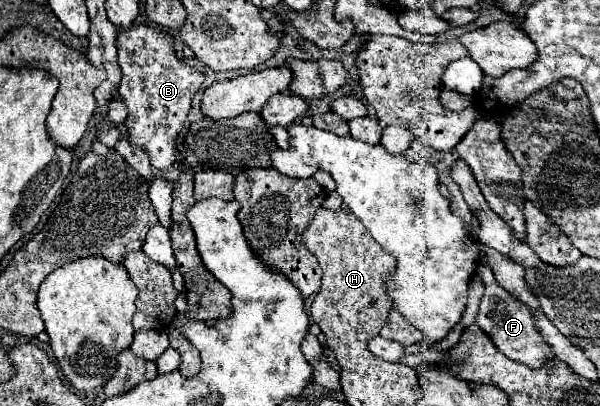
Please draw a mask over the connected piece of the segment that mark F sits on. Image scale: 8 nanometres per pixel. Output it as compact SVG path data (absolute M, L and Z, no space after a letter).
M479 263L476 275L483 281L485 290L482 300L480 300L480 310L476 314L474 324L488 334L488 338L494 342L494 346L510 360L520 362L528 368L538 368L544 366L548 362L548 358L554 356L552 348L544 342L544 338L540 336L538 328L536 328L536 318L532 314L532 310L520 302L516 296L508 294L501 286L498 285L493 272L488 264Z

